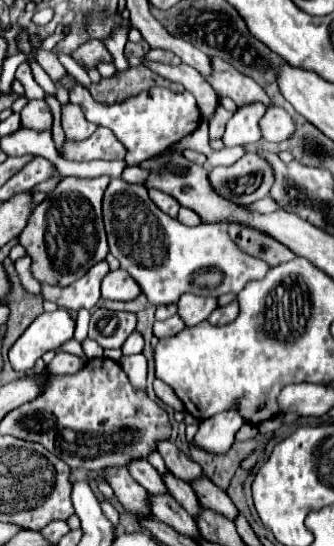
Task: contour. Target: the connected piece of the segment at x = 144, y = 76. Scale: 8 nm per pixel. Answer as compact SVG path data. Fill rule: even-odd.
M135 66L127 68L125 72L115 72L111 78L101 78L97 84L89 84L87 90L97 102L123 102L131 96L137 96L143 90L149 90L153 86L165 86L171 88L173 92L183 92L183 84L175 84L167 78L161 78L159 74L151 72L145 66Z

